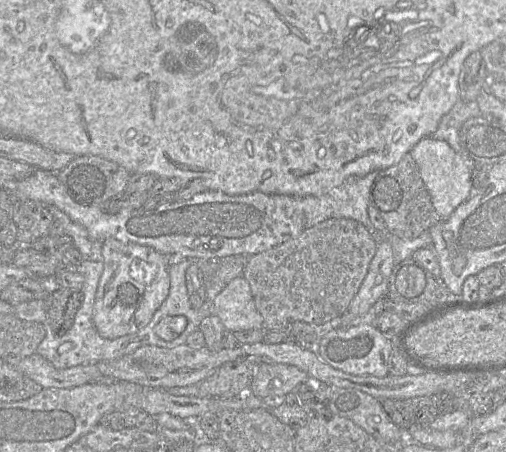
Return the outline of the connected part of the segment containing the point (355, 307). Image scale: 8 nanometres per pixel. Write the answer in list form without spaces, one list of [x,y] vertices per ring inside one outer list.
[[[389,241],[377,243],[376,253],[367,274],[345,312],[330,323],[333,329],[344,329],[362,323],[381,298],[387,296],[388,281],[394,267]]]

